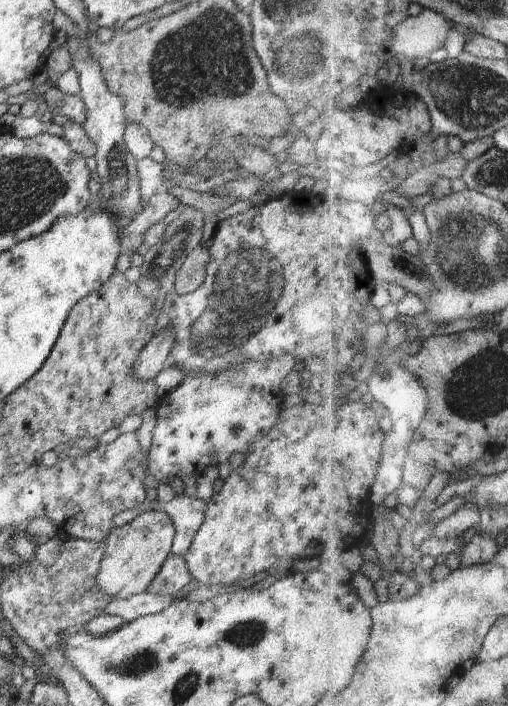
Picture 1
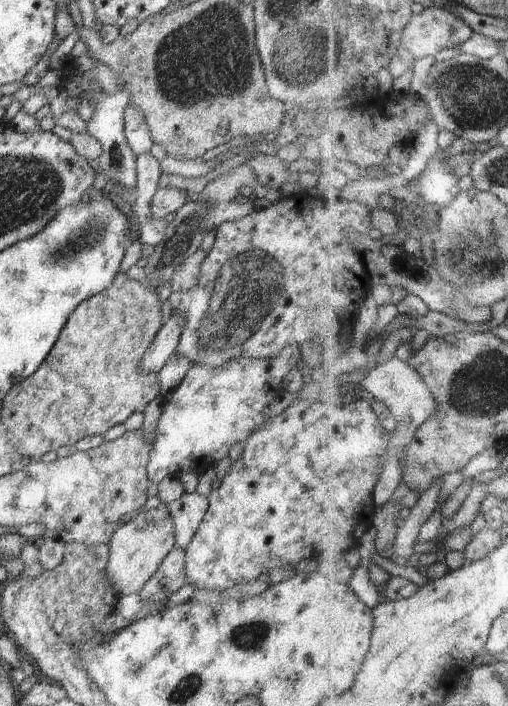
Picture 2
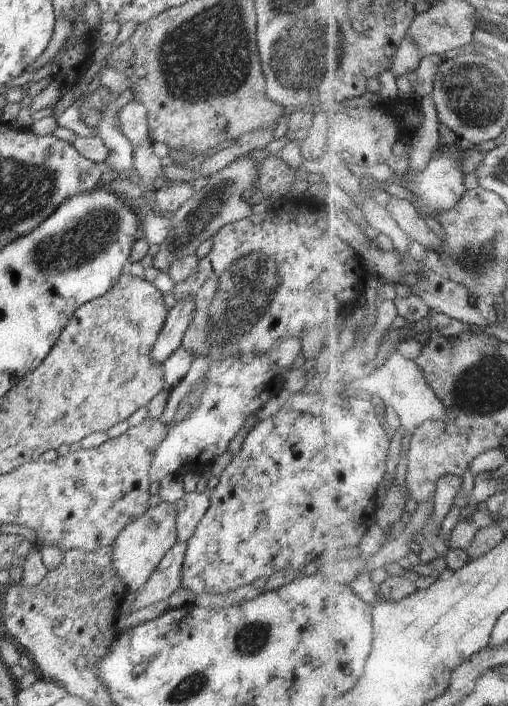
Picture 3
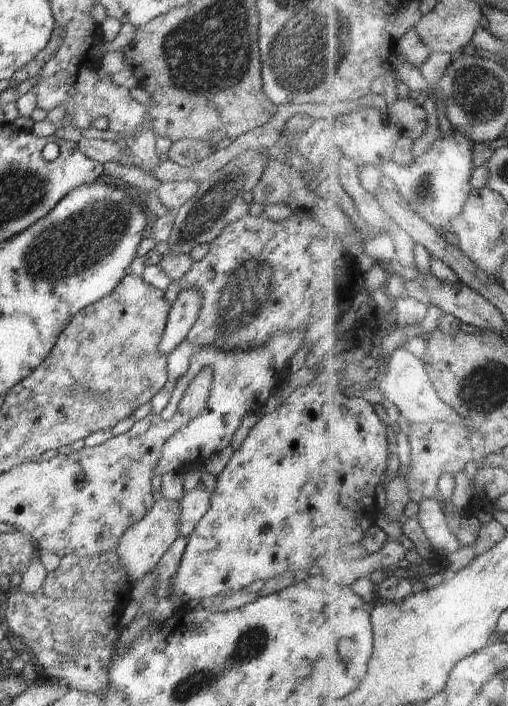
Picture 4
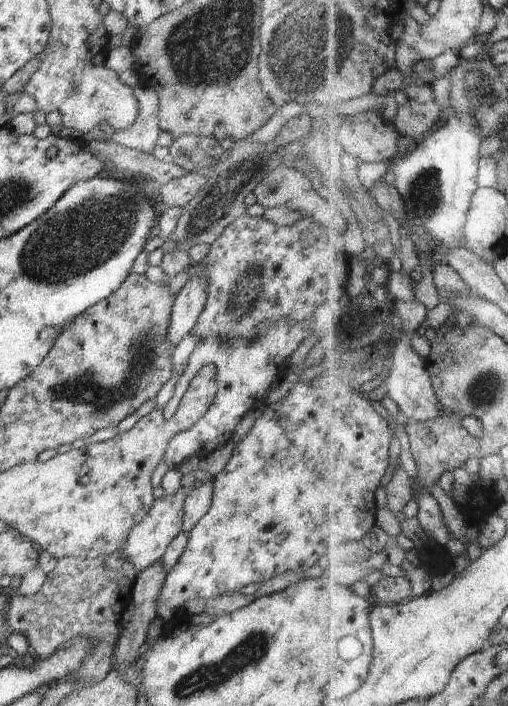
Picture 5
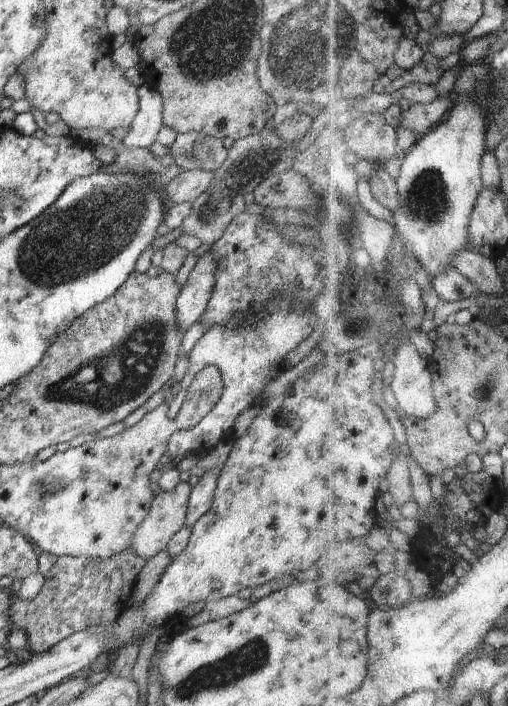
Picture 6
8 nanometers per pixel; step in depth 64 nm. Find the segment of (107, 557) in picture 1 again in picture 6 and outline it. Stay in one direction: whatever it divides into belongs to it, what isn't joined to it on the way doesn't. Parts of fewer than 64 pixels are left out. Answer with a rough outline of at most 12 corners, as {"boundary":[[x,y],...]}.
{"boundary":[[190,483],[153,497],[131,548],[145,561],[186,526]]}

